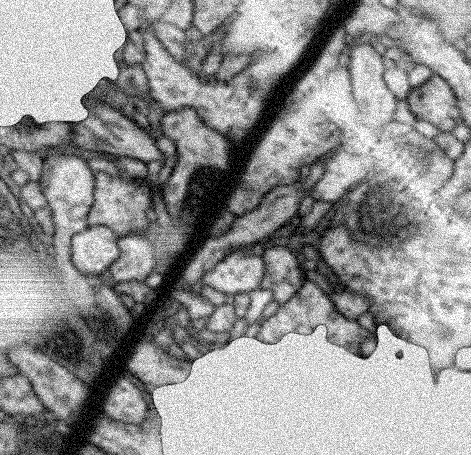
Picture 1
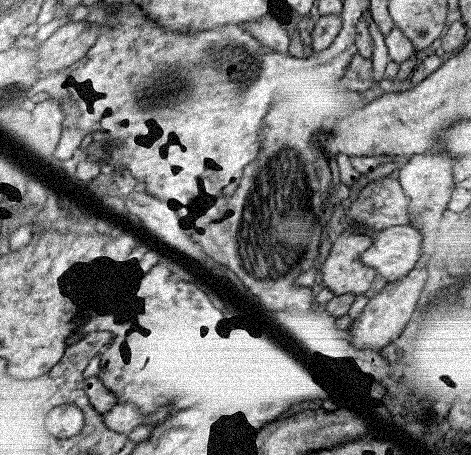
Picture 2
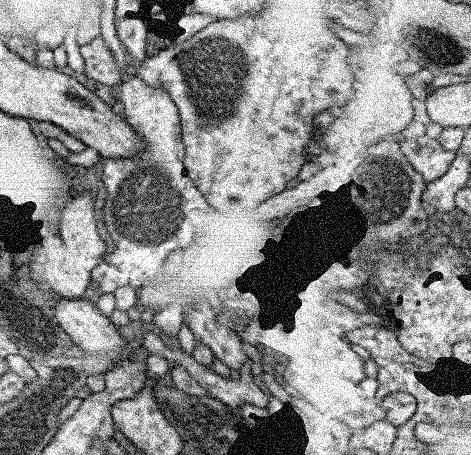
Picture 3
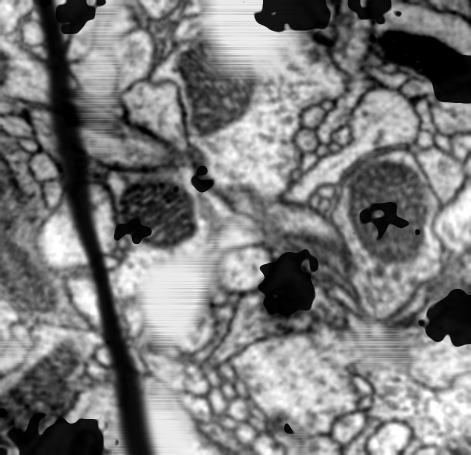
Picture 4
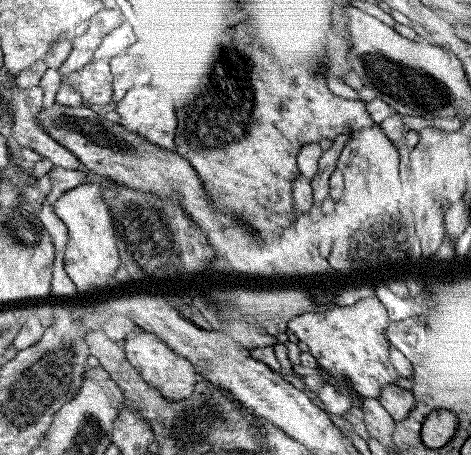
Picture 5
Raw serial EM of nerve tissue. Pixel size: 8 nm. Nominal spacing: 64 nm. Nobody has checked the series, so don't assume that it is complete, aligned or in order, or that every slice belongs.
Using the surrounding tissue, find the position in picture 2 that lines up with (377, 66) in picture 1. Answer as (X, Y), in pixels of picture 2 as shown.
(35, 115)

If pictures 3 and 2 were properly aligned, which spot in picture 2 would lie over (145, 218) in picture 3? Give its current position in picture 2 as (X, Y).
(274, 247)

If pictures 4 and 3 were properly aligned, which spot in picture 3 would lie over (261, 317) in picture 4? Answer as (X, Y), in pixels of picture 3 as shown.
(237, 309)

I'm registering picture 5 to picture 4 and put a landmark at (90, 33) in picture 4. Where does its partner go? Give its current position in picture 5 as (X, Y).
(91, 42)

